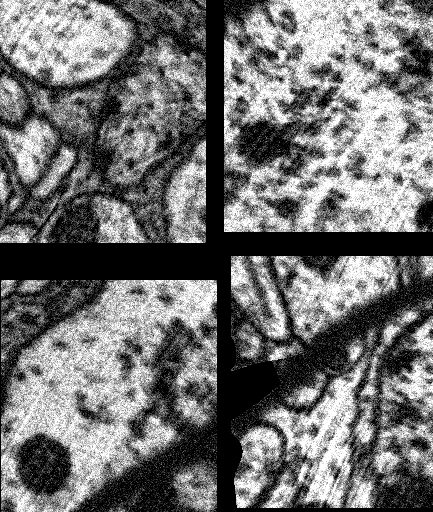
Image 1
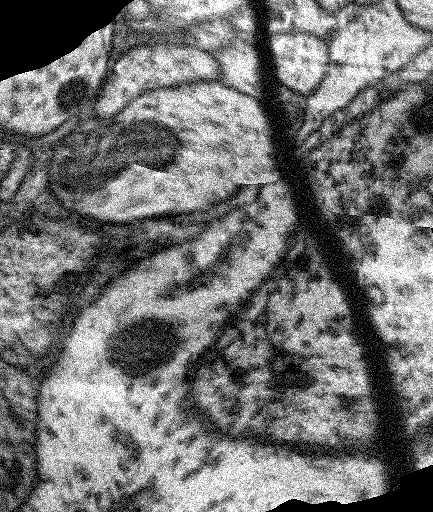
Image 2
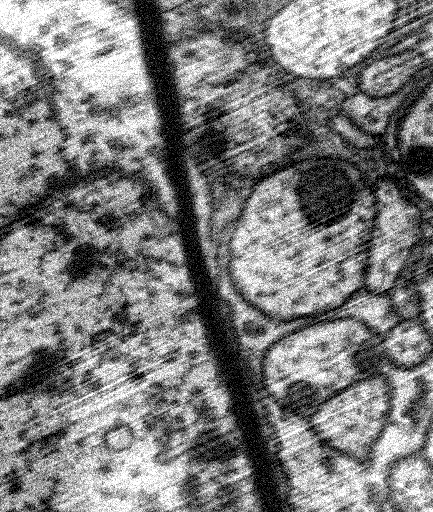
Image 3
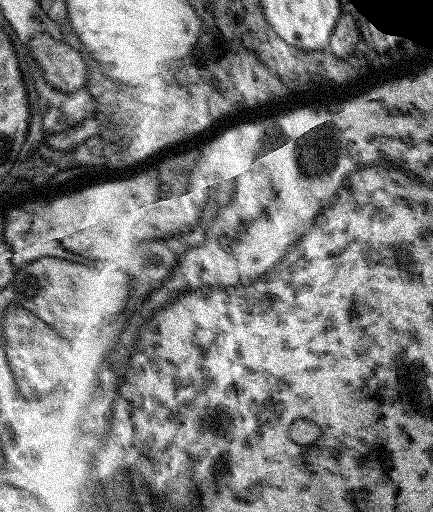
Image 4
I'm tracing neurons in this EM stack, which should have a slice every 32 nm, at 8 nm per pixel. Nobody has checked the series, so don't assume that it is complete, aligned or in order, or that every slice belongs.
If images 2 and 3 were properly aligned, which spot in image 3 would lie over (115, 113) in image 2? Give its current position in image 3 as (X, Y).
(374, 190)

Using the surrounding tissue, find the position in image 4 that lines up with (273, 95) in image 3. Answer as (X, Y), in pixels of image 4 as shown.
(176, 91)

